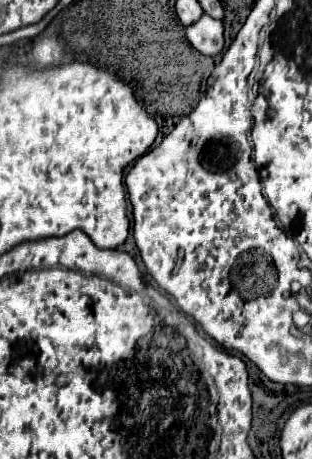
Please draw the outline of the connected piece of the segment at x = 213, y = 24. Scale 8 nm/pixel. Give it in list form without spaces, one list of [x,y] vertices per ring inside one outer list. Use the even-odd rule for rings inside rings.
[[[201,16],[199,22],[187,28],[187,38],[195,50],[205,56],[217,56],[223,50],[223,22],[211,16]]]

